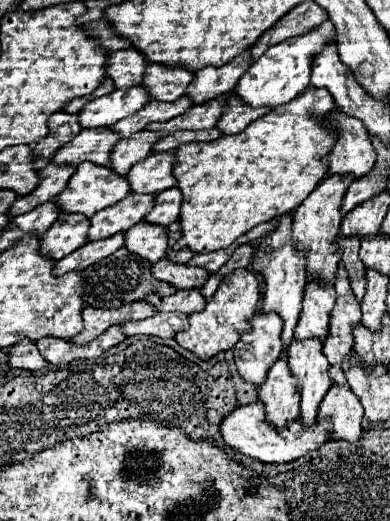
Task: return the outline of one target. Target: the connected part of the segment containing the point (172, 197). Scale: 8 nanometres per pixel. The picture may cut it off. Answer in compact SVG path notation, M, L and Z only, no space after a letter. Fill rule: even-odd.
M177 186L169 188L165 192L159 192L157 200L155 200L155 208L145 216L145 222L161 224L161 226L169 226L171 222L175 222L179 218L181 204L183 204L181 196L183 194L181 194L181 190L177 190Z

